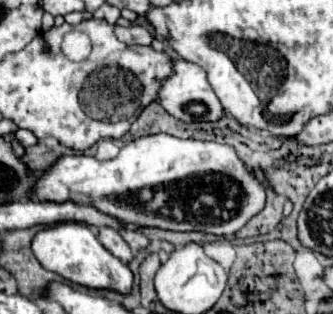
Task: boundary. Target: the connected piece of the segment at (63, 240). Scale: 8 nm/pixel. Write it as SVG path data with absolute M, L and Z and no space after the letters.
M60 223L36 233L32 251L44 269L58 273L72 283L88 289L110 289L122 295L132 291L134 275L128 265L114 257L84 223Z

